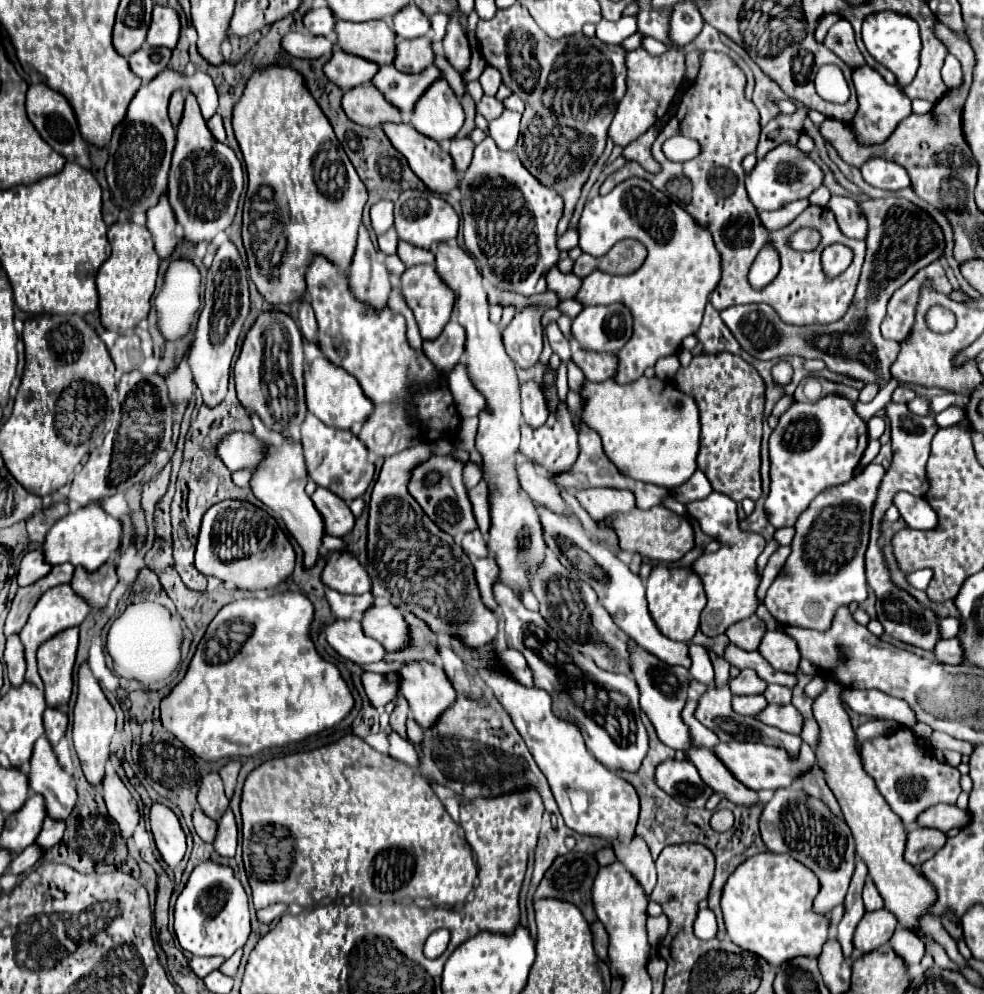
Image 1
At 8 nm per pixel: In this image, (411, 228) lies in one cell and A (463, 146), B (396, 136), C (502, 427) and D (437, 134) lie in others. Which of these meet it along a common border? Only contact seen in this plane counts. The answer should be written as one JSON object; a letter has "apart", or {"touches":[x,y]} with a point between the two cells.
{"A":"apart","B":{"touches":[433,192]},"C":{"touches":[442,241]},"D":"apart"}

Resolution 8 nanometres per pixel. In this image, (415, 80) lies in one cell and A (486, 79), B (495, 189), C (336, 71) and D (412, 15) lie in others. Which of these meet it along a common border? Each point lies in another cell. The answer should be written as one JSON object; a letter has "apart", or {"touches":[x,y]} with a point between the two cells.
{"A":"apart","B":"apart","C":{"touches":[376,73]},"D":"apart"}

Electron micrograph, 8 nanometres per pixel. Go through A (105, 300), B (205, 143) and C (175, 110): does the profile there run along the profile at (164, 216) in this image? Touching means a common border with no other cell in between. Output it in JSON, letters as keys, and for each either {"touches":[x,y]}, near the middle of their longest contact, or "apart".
{"A":{"touches":[153,242]},"B":{"touches":[172,211]},"C":"apart"}

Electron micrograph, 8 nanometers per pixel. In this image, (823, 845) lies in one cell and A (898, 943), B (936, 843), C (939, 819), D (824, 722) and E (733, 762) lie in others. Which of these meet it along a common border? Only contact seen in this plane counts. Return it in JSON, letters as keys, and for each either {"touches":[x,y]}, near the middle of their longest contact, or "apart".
{"A":"apart","B":"apart","C":"apart","D":{"touches":[852,834]},"E":{"touches":[784,786]}}

